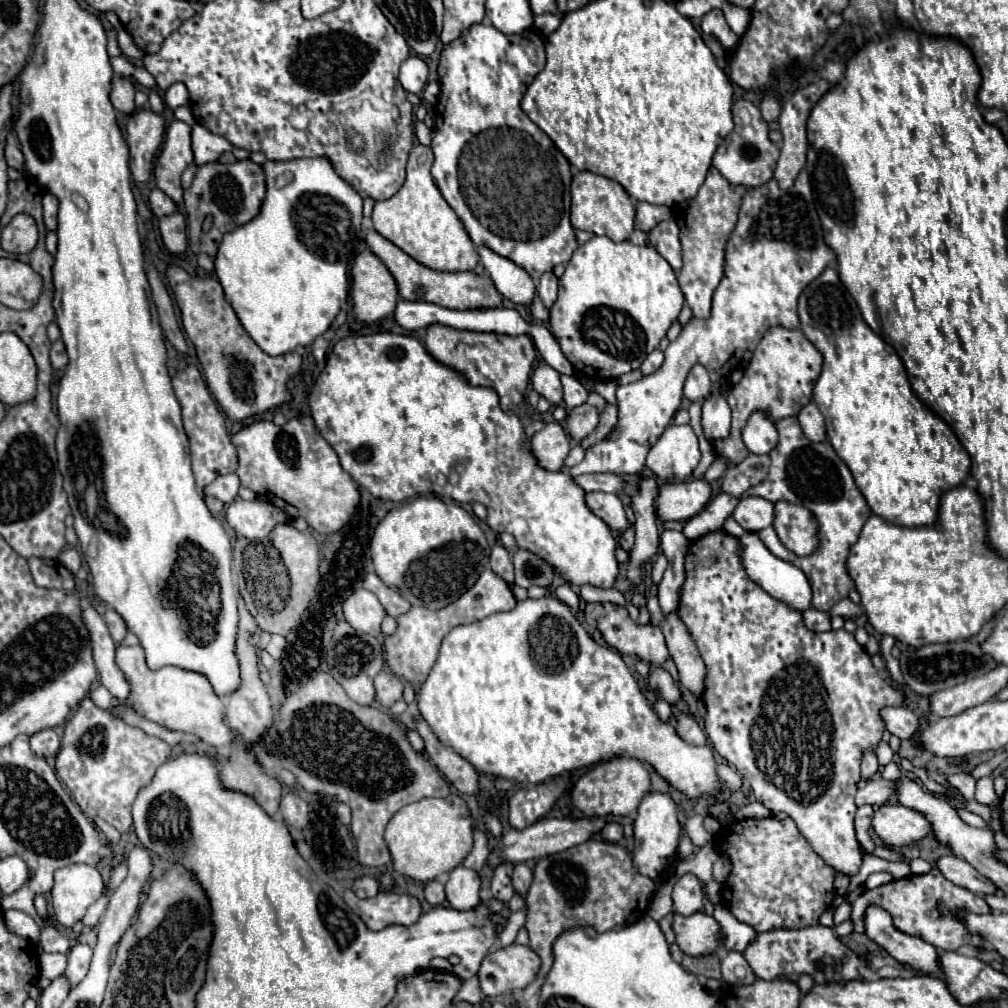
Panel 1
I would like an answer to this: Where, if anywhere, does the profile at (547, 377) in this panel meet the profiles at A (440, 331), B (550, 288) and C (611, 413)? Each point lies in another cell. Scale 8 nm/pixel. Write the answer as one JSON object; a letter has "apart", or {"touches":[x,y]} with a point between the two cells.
{"A":{"touches":[531,372]},"B":"apart","C":"apart"}

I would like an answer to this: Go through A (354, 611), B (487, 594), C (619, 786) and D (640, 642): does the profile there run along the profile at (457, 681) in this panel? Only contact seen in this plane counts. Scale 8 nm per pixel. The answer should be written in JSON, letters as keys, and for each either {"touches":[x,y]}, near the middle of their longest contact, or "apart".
{"A":"apart","B":{"touches":[460,625]},"C":{"touches":[621,755]},"D":{"touches":[616,650]}}

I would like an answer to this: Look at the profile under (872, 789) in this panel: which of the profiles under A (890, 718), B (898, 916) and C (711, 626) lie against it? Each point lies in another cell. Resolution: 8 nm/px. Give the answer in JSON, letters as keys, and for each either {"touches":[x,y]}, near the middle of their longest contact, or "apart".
{"A":"apart","B":"apart","C":{"touches":[855,794]}}

